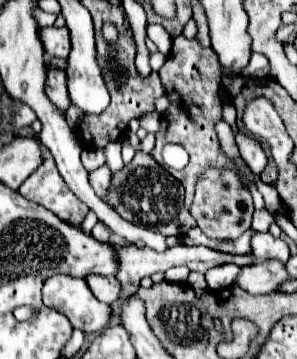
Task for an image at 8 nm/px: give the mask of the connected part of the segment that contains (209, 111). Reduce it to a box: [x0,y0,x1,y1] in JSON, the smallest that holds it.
[152,35,234,209]

